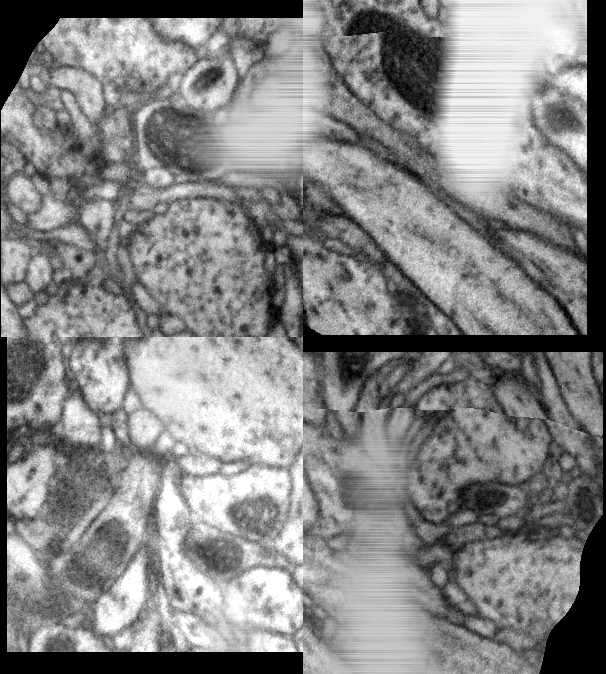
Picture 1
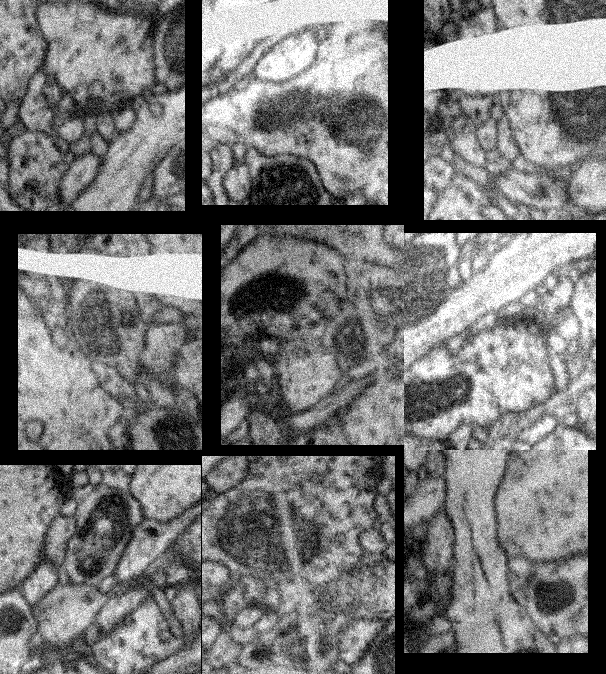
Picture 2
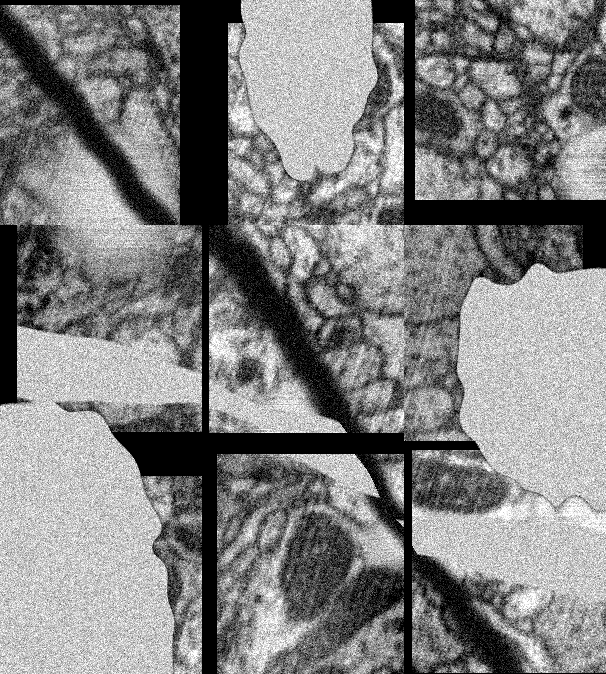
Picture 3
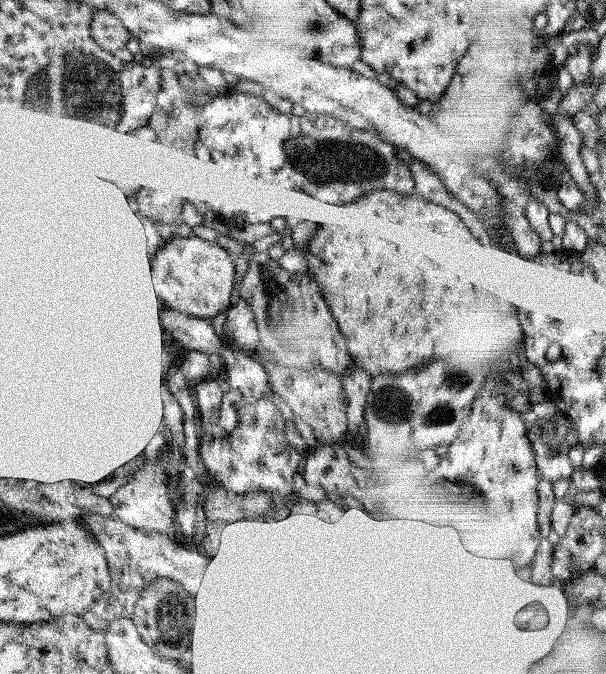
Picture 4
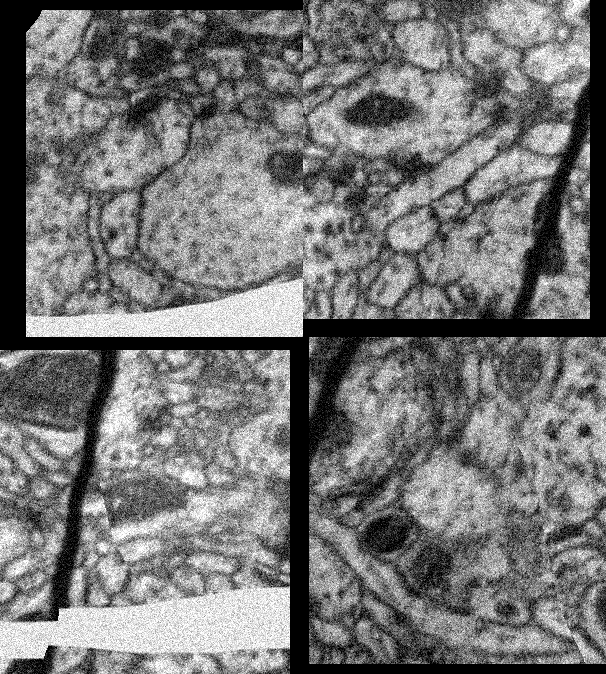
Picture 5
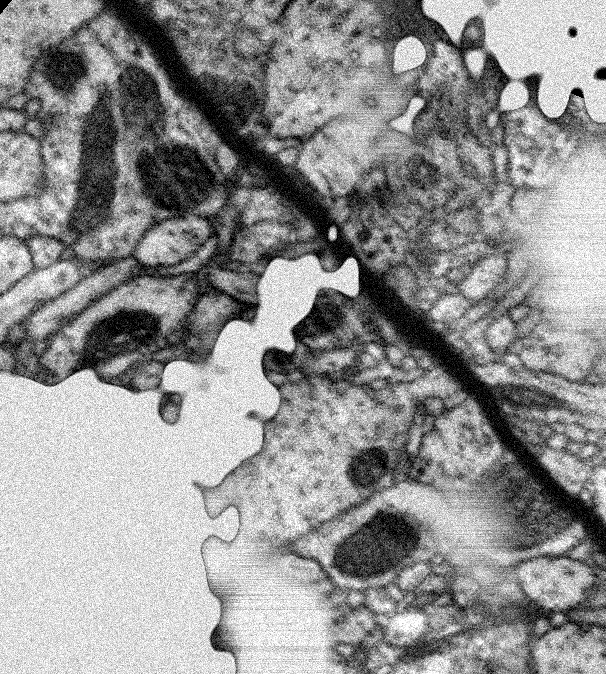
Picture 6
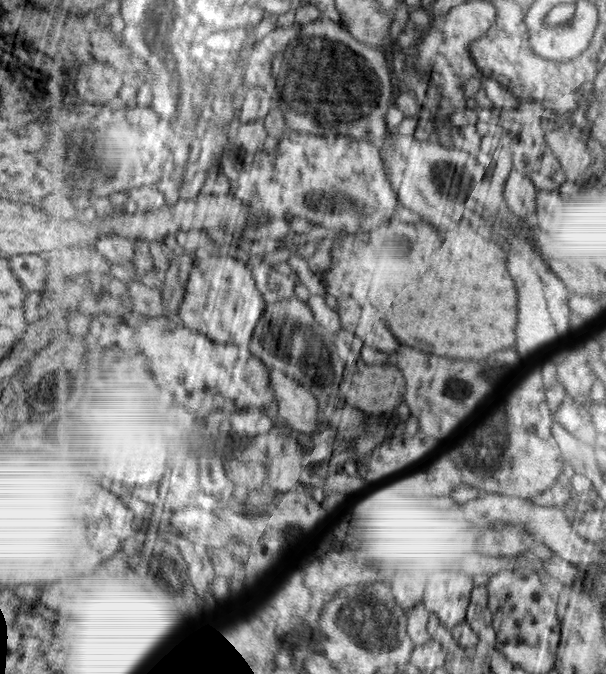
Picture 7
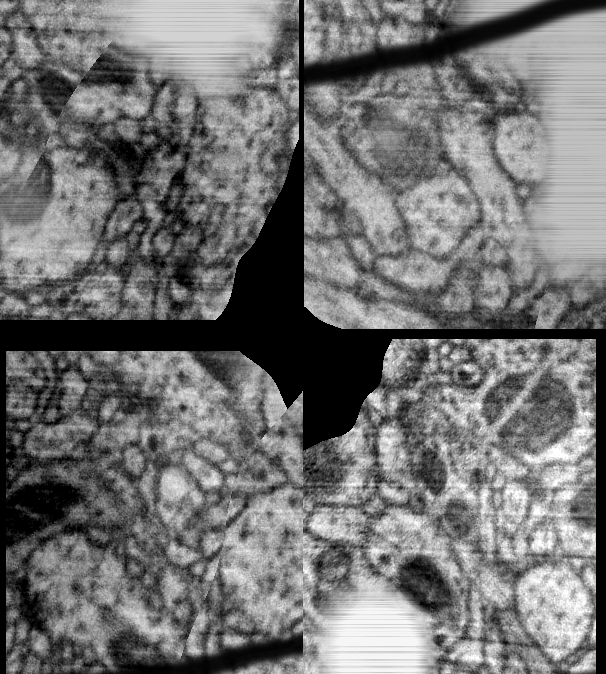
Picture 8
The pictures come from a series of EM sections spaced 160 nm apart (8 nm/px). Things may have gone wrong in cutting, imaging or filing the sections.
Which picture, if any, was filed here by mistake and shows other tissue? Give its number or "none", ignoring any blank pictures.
1

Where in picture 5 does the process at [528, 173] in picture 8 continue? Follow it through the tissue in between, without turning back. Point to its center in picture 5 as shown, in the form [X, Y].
[552, 138]

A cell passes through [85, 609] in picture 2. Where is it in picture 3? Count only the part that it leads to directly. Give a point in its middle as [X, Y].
[341, 370]

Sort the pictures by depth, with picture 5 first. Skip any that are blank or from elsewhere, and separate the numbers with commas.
5, 3, 6, 7, 2, 4, 8

